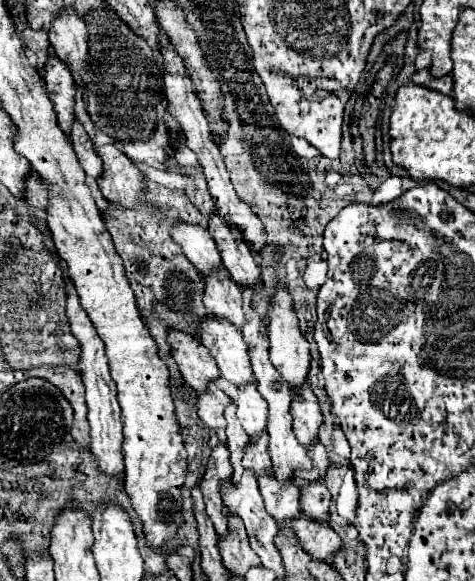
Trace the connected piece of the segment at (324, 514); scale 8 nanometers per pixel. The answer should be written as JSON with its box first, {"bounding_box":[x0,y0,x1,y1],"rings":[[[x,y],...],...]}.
{"bounding_box":[302,482,330,522],"rings":[[[310,482],[304,484],[302,490],[302,514],[306,514],[308,518],[312,518],[314,522],[328,522],[330,520],[330,492],[326,488],[324,482]]]}

